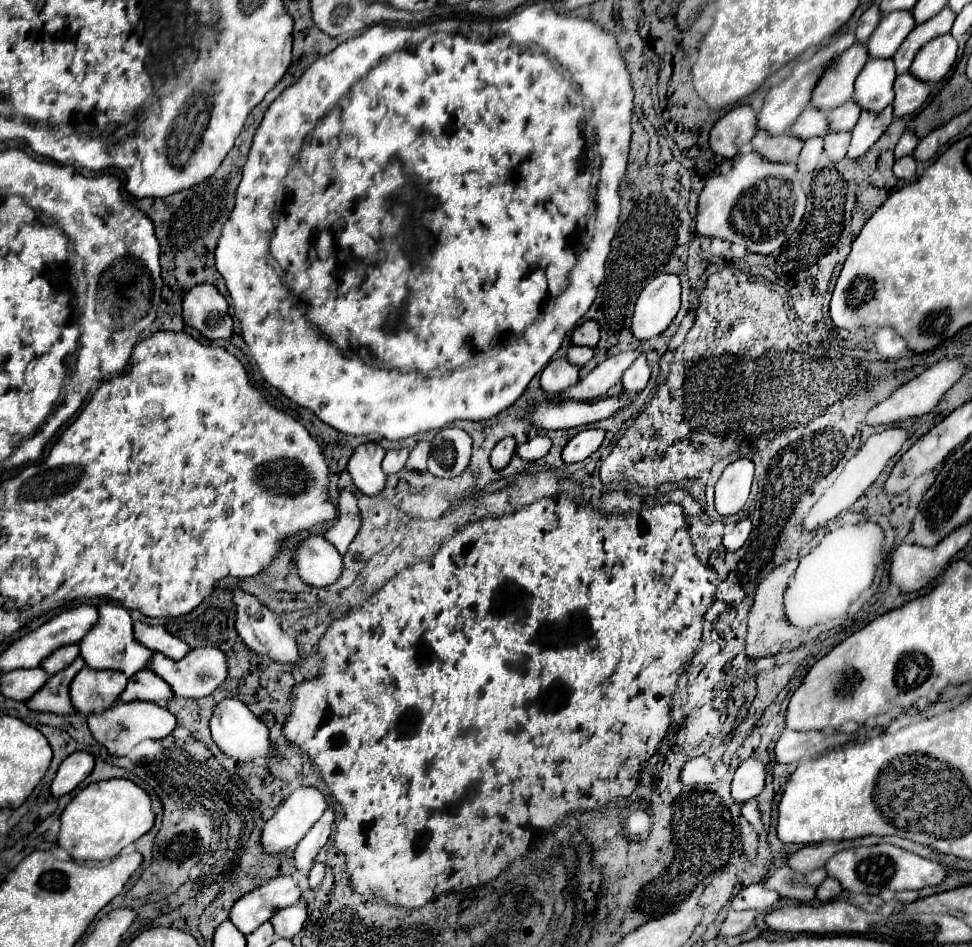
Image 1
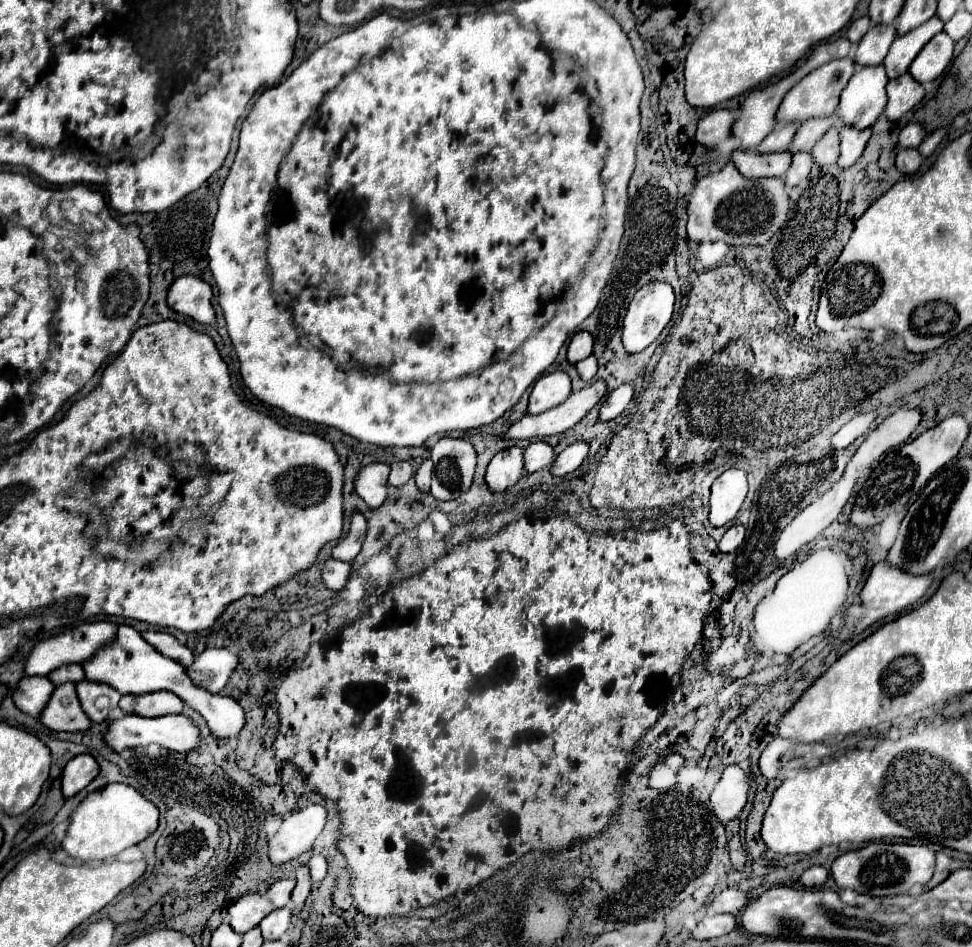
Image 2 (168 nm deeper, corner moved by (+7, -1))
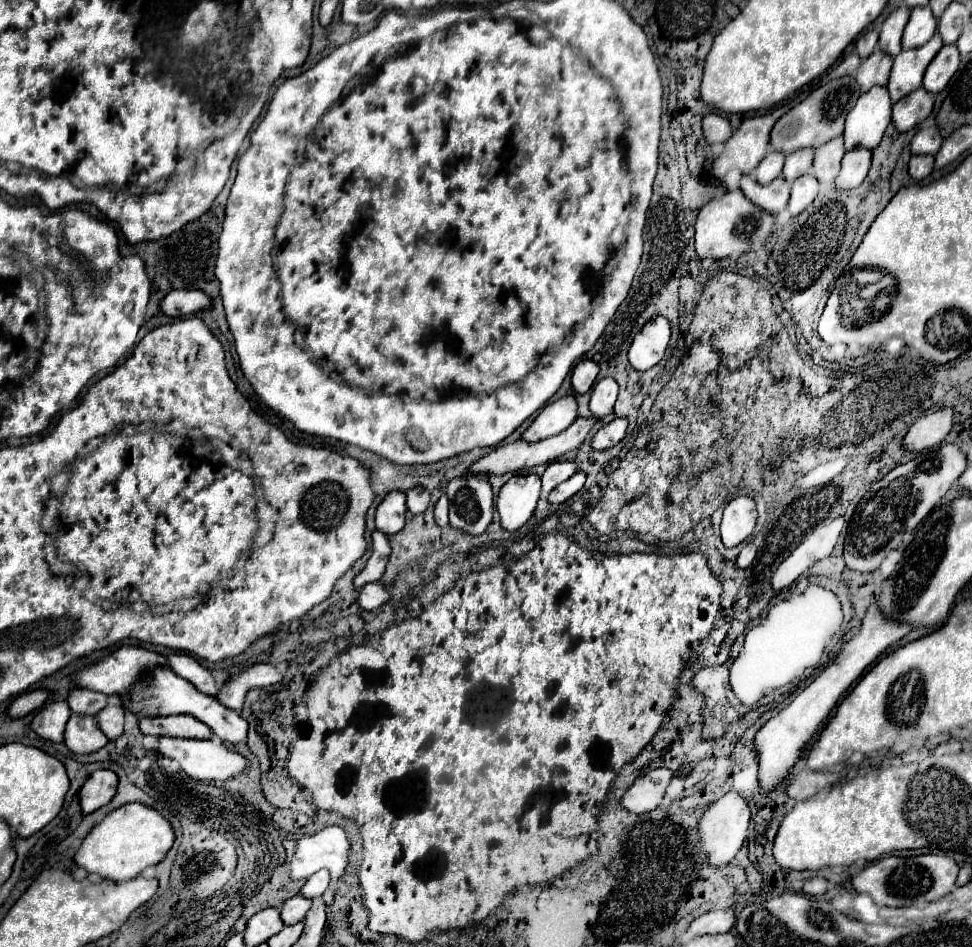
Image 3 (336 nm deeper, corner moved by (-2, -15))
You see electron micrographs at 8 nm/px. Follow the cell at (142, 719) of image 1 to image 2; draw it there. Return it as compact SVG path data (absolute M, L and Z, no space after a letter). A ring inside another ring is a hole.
M125 715L121 719L111 721L107 733L105 733L105 741L111 745L113 751L121 753L123 749L129 747L147 747L151 743L157 743L159 747L165 747L169 751L177 751L177 753L189 753L189 751L197 751L201 747L201 733L199 727L185 715L163 715L163 717L139 717L139 715Z

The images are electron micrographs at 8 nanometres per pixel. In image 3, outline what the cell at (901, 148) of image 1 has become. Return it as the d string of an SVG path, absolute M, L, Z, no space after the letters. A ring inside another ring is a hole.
M926 127L914 135L910 143L910 151L912 155L936 155L940 145L942 145L942 137L938 127Z

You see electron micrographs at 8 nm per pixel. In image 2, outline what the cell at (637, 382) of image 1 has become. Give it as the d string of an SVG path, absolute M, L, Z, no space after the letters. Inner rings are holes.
M625 383L625 385L617 387L617 389L603 401L603 405L601 405L601 409L599 409L599 421L607 423L607 421L619 417L619 415L625 411L625 407L629 405L631 397L633 397L633 387L631 387L631 385Z

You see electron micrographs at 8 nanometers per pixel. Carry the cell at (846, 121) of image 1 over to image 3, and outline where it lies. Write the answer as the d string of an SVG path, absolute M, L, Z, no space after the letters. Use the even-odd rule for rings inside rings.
M806 147L806 149L800 149L800 151L794 151L794 153L786 155L786 165L784 165L784 171L782 171L784 179L794 181L800 175L808 173L808 169L812 167L812 159L814 159L814 149L812 147Z

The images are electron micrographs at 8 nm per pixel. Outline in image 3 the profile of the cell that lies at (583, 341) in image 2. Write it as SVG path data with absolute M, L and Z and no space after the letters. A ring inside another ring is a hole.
M590 359L580 361L574 367L574 373L572 373L572 387L574 387L574 391L576 393L586 393L594 385L596 375L598 375L598 365L596 363L592 363Z

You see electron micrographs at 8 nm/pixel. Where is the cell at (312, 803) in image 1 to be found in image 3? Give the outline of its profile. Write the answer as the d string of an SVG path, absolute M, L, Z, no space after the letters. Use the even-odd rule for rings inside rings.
M328 825L314 835L304 835L296 841L296 851L290 861L290 877L294 881L308 879L320 869L328 869L330 877L338 881L348 861L350 843L338 825Z

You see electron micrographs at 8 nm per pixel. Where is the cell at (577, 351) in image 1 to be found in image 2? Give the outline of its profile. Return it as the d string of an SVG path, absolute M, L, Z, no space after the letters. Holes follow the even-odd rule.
M589 355L589 357L583 359L583 361L579 361L575 367L577 367L577 371L579 371L579 377L581 377L585 383L593 381L595 375L597 375L597 359L595 359L593 355Z

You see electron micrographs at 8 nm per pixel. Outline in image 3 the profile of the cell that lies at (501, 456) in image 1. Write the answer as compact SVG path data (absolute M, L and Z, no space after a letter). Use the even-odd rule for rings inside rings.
M514 475L510 477L496 499L496 511L500 515L500 523L506 531L520 529L536 509L536 501L540 497L540 477L530 475Z

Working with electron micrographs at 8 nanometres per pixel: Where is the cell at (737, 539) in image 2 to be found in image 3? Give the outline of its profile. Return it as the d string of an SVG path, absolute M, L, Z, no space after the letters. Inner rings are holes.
M746 543L746 545L742 547L738 559L736 559L736 565L738 565L740 569L744 569L744 567L748 567L748 565L754 561L754 557L756 557L756 547L754 547L752 543Z

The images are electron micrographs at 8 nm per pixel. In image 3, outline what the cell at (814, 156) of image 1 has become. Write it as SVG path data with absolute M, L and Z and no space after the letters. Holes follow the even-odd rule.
M802 175L792 183L792 195L788 201L790 215L800 215L818 195L818 181L812 175Z

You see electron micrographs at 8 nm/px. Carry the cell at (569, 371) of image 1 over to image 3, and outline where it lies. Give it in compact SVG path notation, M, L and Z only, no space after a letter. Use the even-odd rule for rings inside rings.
M564 395L552 403L548 403L538 417L532 421L532 425L524 431L522 439L526 441L540 441L544 437L552 437L562 433L572 425L572 421L578 417L578 403L574 395Z

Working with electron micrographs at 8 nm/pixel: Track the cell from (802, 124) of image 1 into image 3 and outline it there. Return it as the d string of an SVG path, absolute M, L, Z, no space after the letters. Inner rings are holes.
M770 151L762 159L762 163L756 167L756 181L758 183L770 183L772 179L776 179L782 173L784 159L786 159L786 155L782 151Z

